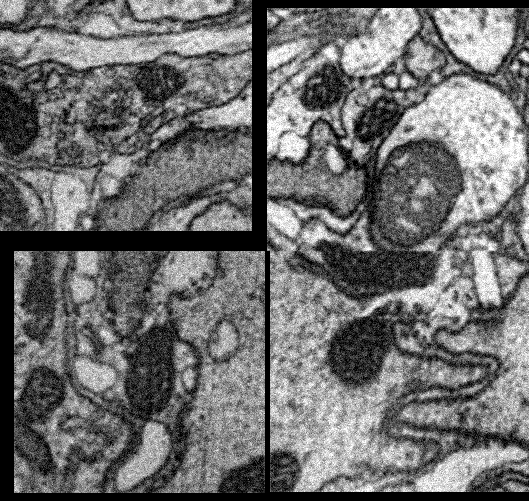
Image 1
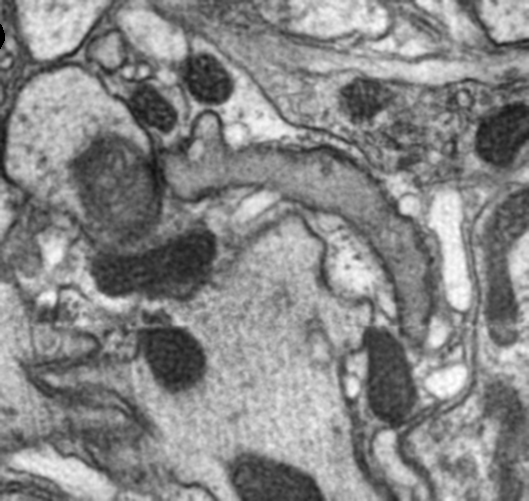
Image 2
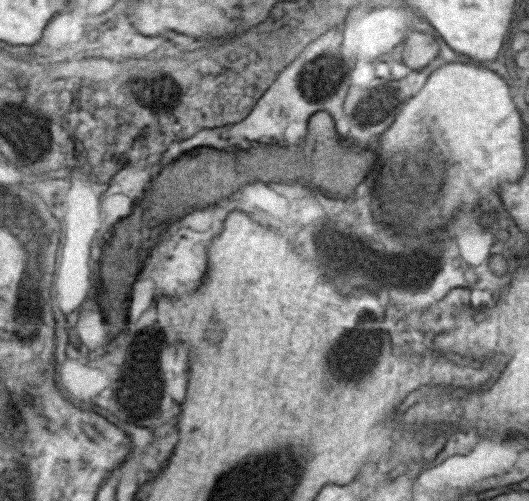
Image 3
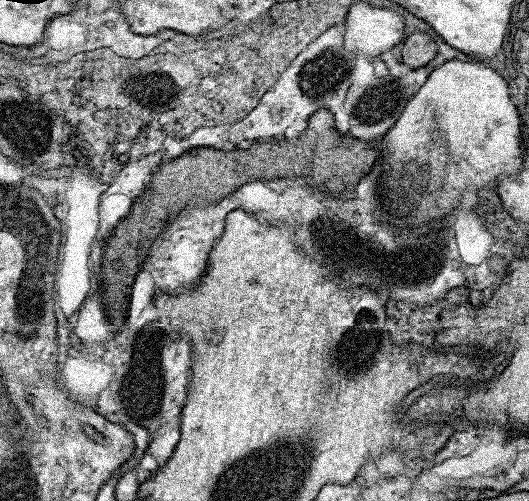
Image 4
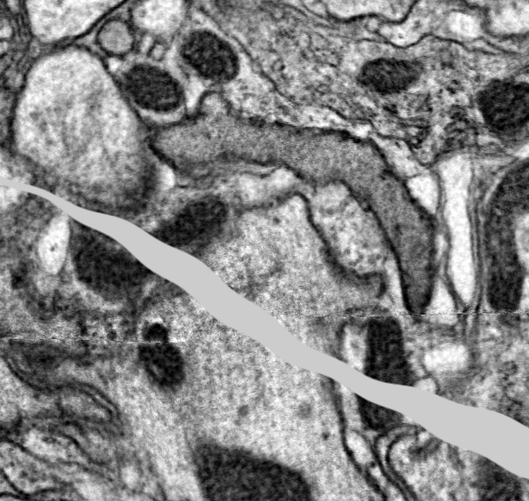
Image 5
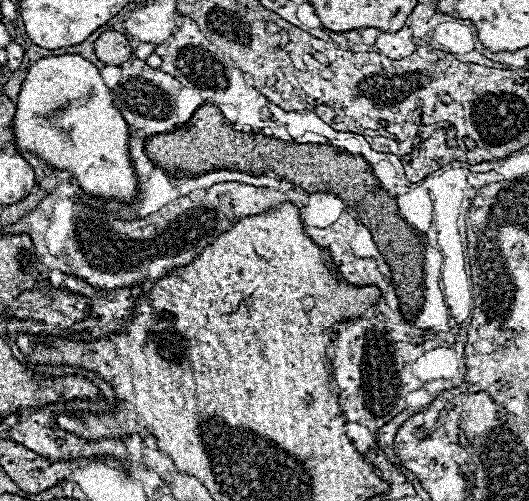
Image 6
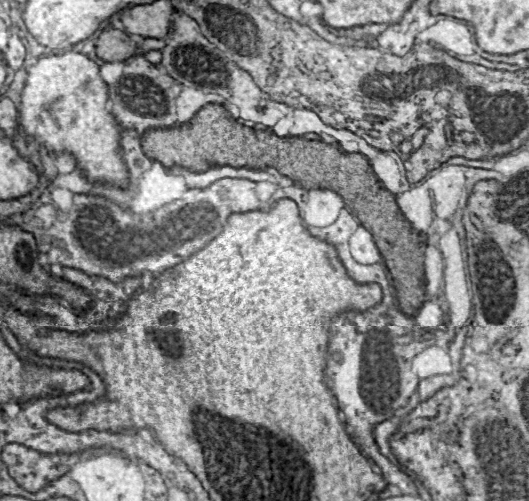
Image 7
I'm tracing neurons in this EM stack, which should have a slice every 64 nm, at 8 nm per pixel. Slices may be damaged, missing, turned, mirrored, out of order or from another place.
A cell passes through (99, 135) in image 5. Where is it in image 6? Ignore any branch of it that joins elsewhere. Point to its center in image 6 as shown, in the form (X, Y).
(64, 115)

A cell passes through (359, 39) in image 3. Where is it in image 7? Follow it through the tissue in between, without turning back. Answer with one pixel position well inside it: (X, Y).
(152, 21)

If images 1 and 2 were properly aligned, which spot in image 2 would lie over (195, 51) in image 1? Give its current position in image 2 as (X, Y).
(320, 71)

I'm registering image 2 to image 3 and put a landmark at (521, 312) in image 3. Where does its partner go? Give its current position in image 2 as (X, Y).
(7, 312)

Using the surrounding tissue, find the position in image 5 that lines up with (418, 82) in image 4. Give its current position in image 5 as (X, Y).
(115, 71)

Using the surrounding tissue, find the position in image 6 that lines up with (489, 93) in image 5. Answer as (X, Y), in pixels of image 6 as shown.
(482, 107)

